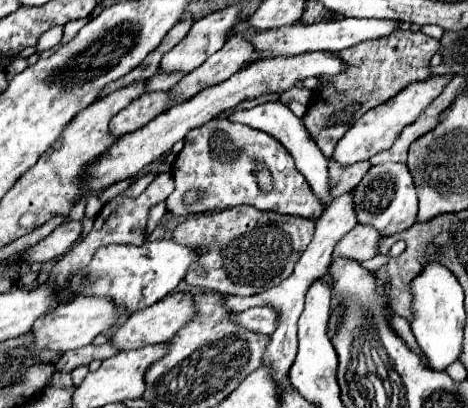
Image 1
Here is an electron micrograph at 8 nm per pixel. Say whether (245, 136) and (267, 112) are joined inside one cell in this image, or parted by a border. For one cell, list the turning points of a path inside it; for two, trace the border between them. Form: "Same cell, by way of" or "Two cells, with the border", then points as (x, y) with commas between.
Two cells, with the border (227, 118), (232, 123), (249, 125), (254, 129), (271, 135), (287, 150)

